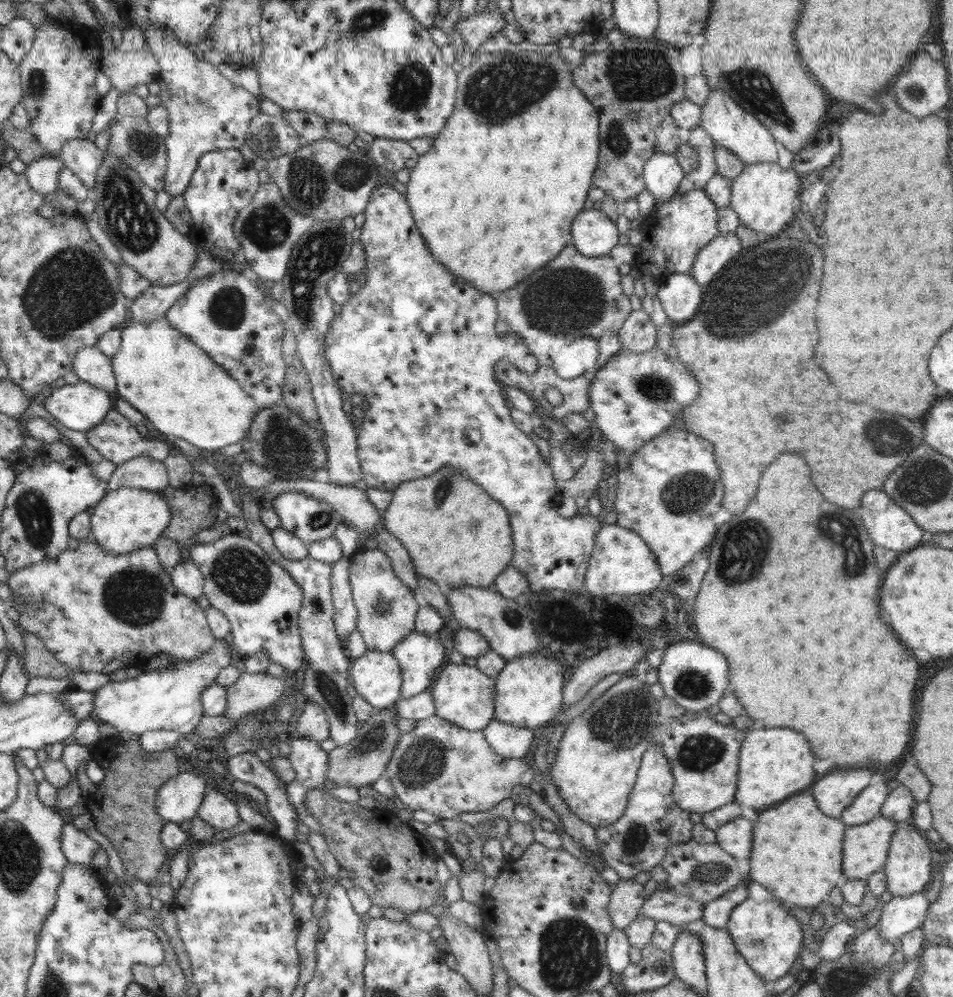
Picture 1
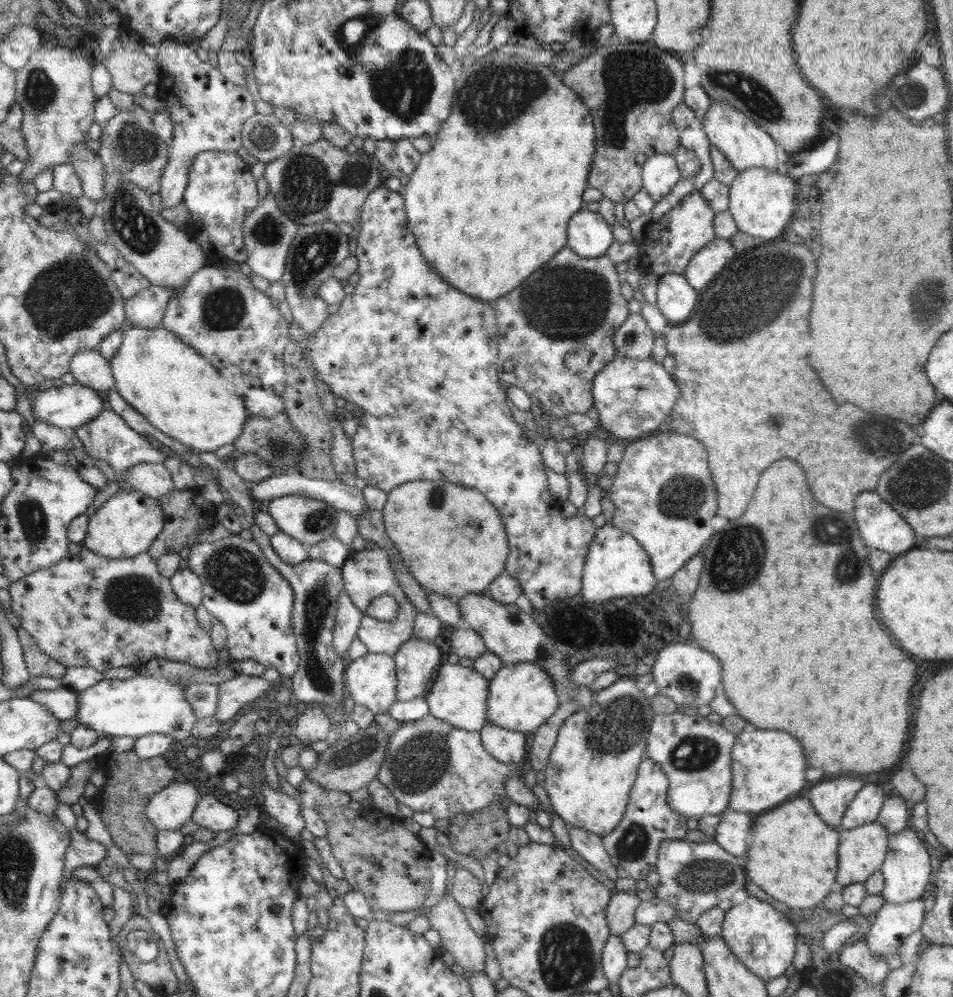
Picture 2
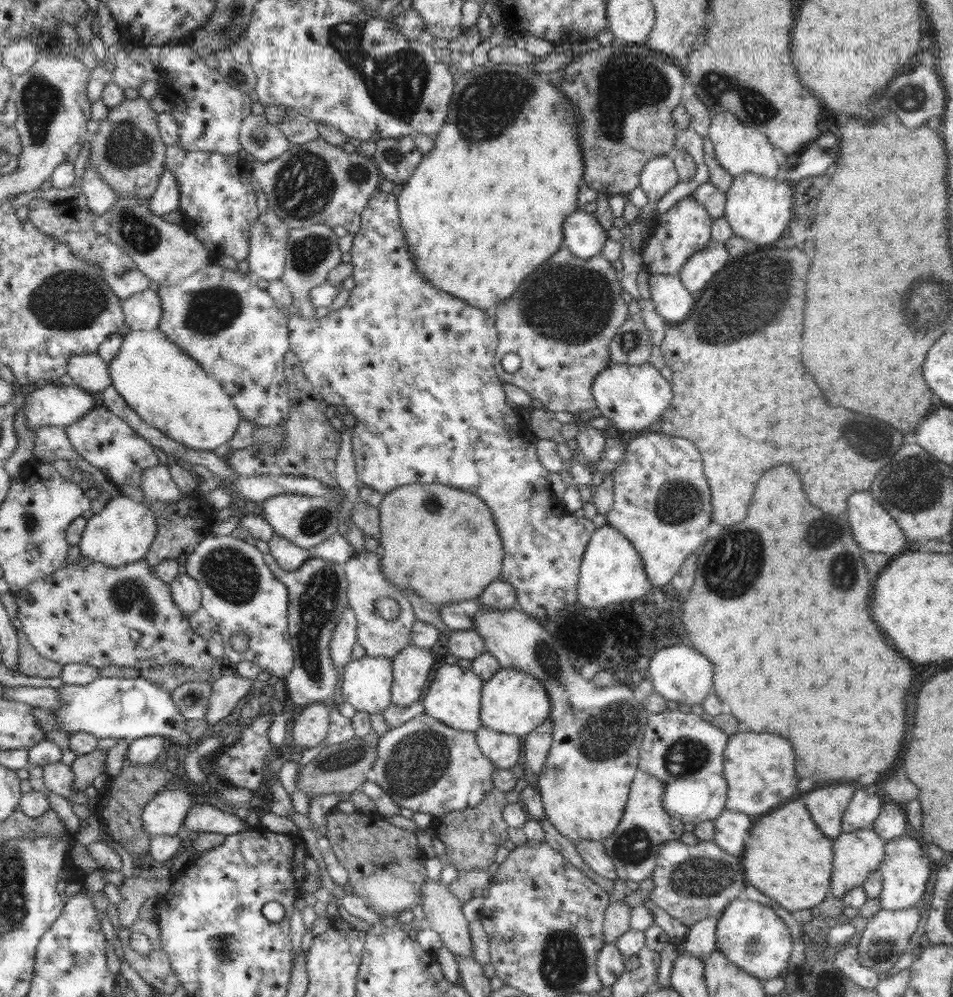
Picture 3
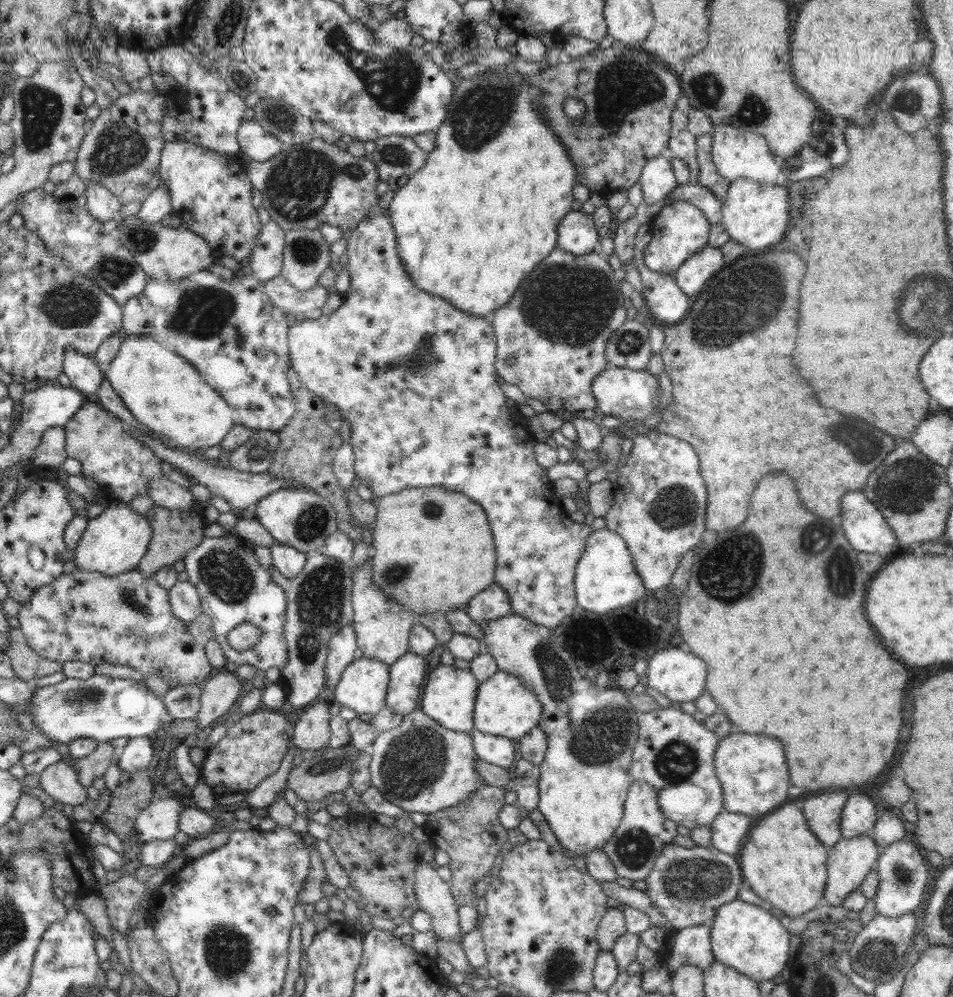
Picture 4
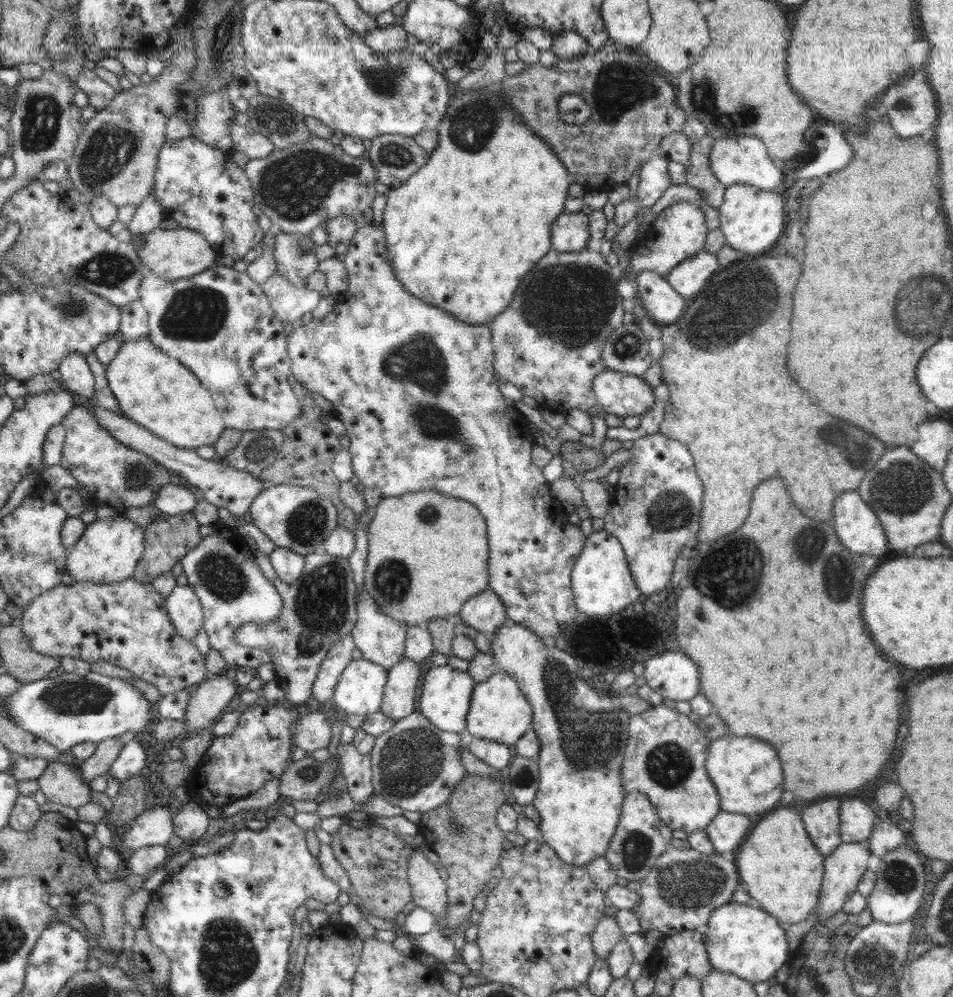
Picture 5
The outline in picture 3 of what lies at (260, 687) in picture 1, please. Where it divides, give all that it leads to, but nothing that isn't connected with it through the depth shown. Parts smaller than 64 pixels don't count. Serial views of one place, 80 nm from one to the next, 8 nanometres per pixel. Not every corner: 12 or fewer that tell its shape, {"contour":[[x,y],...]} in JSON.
{"contour":[[231,671],[210,683],[205,719],[218,724],[250,694],[252,679]]}

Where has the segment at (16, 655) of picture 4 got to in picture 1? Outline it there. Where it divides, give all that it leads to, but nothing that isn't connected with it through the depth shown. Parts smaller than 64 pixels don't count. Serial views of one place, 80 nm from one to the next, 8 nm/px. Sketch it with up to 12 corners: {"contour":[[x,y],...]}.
{"contour":[[26,632],[25,671],[62,679],[70,669],[36,635]]}

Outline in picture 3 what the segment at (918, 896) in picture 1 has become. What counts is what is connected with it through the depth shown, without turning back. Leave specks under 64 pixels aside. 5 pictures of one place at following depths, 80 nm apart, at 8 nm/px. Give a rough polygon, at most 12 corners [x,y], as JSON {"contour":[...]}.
{"contour":[[881,908],[858,938],[859,963],[880,980],[898,958],[920,913]]}

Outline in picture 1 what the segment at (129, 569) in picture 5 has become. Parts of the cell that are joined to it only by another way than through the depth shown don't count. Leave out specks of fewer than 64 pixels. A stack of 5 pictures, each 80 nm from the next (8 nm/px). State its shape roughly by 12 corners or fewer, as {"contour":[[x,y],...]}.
{"contour":[[122,486],[91,514],[112,554],[151,546],[171,519],[166,496]]}

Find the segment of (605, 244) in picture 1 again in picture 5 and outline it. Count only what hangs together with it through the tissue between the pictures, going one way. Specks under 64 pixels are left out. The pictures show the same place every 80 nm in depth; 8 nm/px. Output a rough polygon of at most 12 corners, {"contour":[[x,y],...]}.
{"contour":[[564,212],[551,226],[552,249],[587,249],[589,216]]}

